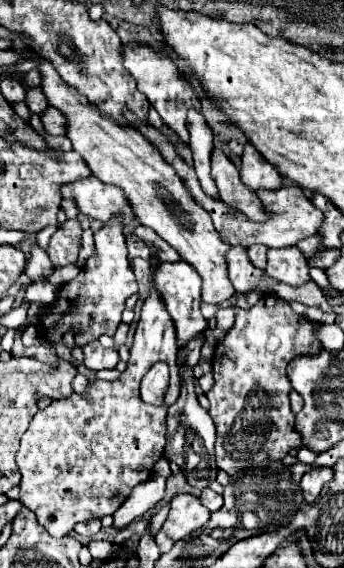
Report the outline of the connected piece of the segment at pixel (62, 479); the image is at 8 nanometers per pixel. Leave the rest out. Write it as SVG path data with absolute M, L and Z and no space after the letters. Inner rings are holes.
M151 255L151 285L149 295L143 301L141 317L133 335L133 347L131 357L127 361L127 369L115 379L115 381L99 381L87 385L85 395L73 393L69 399L53 401L49 407L35 413L29 429L25 431L21 439L21 447L17 451L17 465L21 471L21 493L19 501L31 509L37 515L37 521L49 531L53 537L63 537L73 531L77 523L89 521L89 519L101 519L103 515L113 515L121 503L129 497L131 489L151 477L151 469L157 459L163 457L165 447L165 415L167 407L173 405L179 397L179 371L177 371L177 337L173 319L165 311L165 301L161 299L161 293L157 291L153 279L157 273L157 267L161 261L157 255ZM165 361L171 371L169 389L165 395L165 405L155 407L141 399L141 379L143 375L157 363Z

